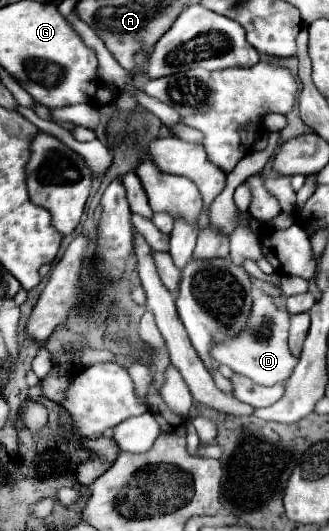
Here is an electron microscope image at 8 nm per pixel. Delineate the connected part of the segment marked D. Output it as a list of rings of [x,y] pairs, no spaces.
[[[259,296],[253,302],[249,330],[231,338],[231,342],[213,346],[211,356],[219,364],[227,364],[233,372],[251,378],[255,384],[261,386],[285,384],[293,374],[293,368],[297,366],[297,358],[291,356],[287,348],[287,330],[289,330],[289,314],[285,310],[279,310],[269,296]]]

